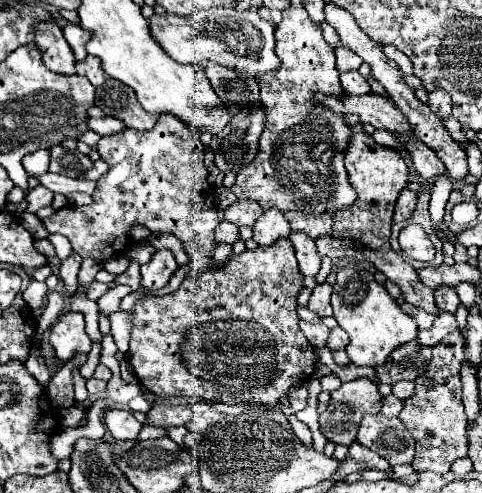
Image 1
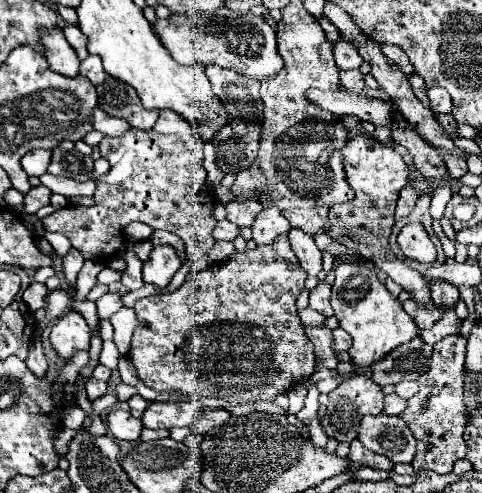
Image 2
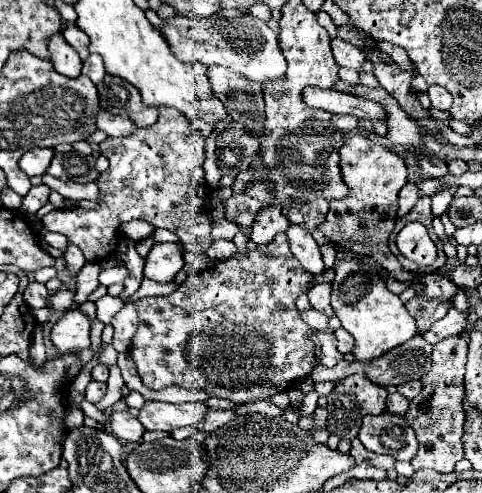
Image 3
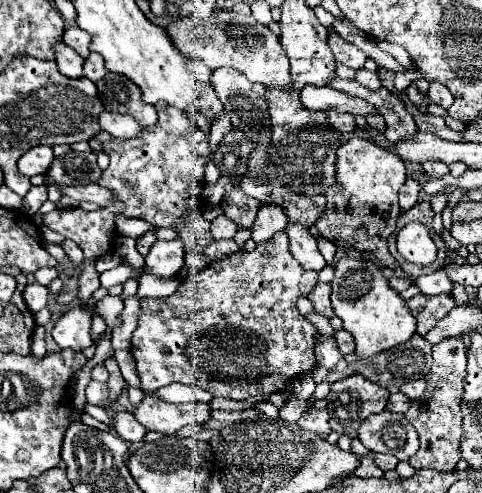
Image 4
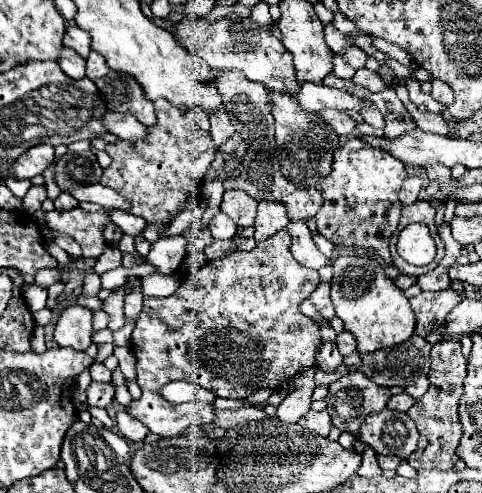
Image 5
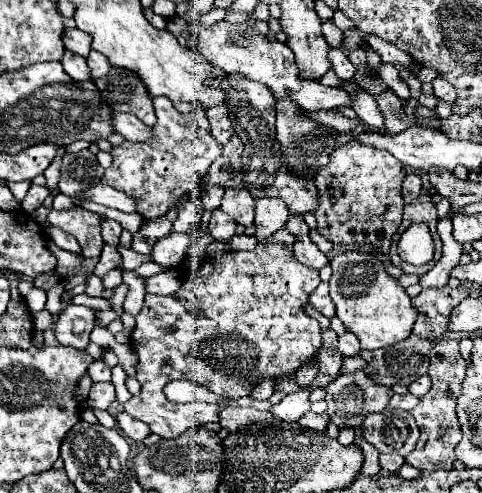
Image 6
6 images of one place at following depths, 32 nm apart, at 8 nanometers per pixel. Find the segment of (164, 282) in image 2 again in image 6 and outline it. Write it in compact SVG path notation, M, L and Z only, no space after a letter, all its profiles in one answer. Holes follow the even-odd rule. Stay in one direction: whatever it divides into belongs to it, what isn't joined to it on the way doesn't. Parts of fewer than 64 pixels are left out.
M170 232L168 236L164 236L164 238L160 238L156 242L156 246L152 250L152 260L162 264L164 268L172 268L184 258L190 244L192 244L190 234L186 234L186 232L180 232L180 234Z

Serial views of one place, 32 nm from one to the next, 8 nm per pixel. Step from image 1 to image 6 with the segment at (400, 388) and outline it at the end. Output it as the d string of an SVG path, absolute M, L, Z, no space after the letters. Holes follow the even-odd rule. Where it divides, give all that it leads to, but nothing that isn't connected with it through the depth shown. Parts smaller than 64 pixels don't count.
M428 374L420 376L418 380L414 380L414 382L408 386L408 390L410 390L414 396L424 396L430 388L432 388L432 380L430 380Z

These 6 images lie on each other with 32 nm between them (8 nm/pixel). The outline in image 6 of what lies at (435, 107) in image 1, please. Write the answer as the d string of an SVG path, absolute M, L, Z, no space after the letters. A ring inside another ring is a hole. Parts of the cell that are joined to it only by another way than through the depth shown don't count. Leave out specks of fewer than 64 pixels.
M436 78L432 82L432 86L434 86L434 96L438 100L446 100L446 102L454 102L456 100L456 88L452 88L452 84L448 84L448 80Z

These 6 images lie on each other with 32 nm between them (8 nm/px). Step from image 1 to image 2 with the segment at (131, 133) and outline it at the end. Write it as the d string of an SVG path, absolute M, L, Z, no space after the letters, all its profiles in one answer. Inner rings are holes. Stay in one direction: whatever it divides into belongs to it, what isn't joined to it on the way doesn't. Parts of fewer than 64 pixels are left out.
M160 110L160 118L156 120L156 124L150 130L136 130L134 128L118 138L106 136L98 144L98 148L100 148L100 154L110 162L110 170L96 180L96 198L94 198L96 206L92 206L92 208L84 208L84 206L60 208L56 212L52 212L50 216L42 218L42 224L46 230L60 232L60 234L68 236L72 246L78 248L86 260L106 262L110 256L114 256L118 252L120 244L124 242L122 228L134 220L140 220L140 222L150 224L152 228L162 228L162 230L168 230L168 232L174 232L176 236L180 236L184 244L186 259L187 255L193 259L208 256L208 250L214 244L212 230L216 226L214 194L212 194L212 188L208 192L206 170L202 166L204 140L200 138L198 130L192 124L188 124L182 116L176 116L176 112L172 112L172 110Z

